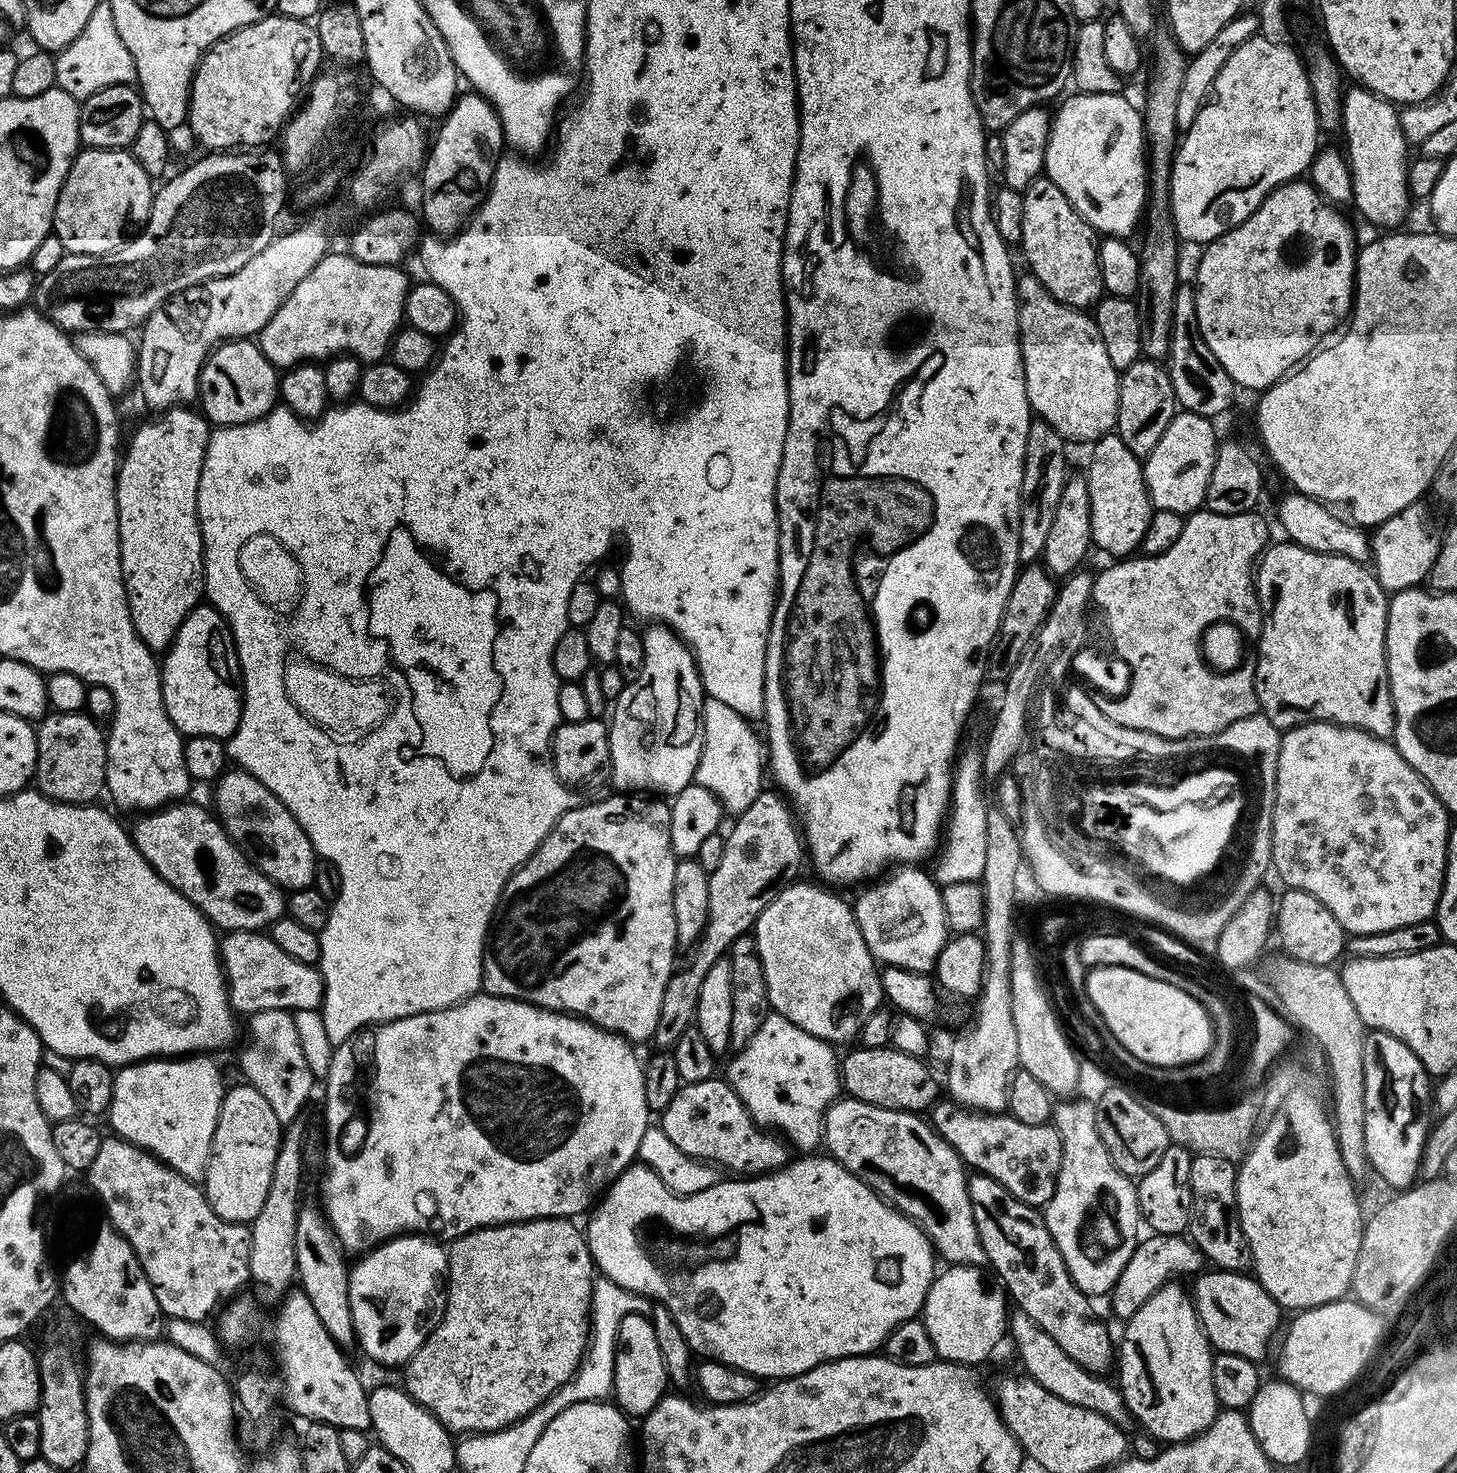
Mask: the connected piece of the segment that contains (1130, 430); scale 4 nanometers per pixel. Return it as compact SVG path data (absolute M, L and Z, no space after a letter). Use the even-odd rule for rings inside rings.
M1141 358L1120 372L1120 389L1118 390L1118 418L1115 431L1130 446L1134 455L1141 458L1148 456L1154 446L1166 434L1166 426L1176 417L1178 405L1174 386L1170 382L1167 367L1159 360Z

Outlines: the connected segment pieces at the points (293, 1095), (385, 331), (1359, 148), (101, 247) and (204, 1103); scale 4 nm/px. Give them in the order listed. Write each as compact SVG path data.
M262 1010L251 1013L249 1020L252 1021L248 1024L248 1049L240 1056L243 1079L254 1086L254 1090L258 1090L258 1094L262 1094L270 1106L274 1106L278 1122L285 1126L305 1111L304 1103L311 1098L314 1085L305 1051L298 1039L295 1018L289 1010Z
M351 254L343 255L322 257L258 333L262 354L277 369L327 362L333 356L345 354L361 362L380 362L389 355L392 339L405 323L404 303L410 279L403 267L374 266L358 262Z
M1352 86L1344 93L1344 105L1342 106L1342 137L1348 143L1346 155L1348 165L1352 171L1352 204L1372 224L1377 224L1380 230L1396 230L1408 216L1408 202L1410 195L1408 190L1408 149L1410 143L1404 136L1400 125L1400 113L1397 105L1391 100L1379 96L1377 92L1371 92L1369 88Z
M84 148L83 151L77 155L76 159L72 161L72 168L68 172L67 178L64 180L64 185L60 191L60 197L56 203L56 219L54 221L54 234L58 238L62 238L62 246L65 253L74 256L105 256L107 252L112 252L121 244L125 243L126 235L124 231L127 230L131 224L136 226L143 225L148 219L150 210L152 209L152 197L154 195L154 180L146 174L146 170L142 170L142 166L138 166L138 162L133 158L131 151L117 150L115 148Z
M189 1054L123 1065L116 1072L114 1098L106 1113L111 1131L120 1139L151 1152L193 1182L203 1181L206 1174L220 1103L226 1091L220 1068L212 1059L208 1054Z

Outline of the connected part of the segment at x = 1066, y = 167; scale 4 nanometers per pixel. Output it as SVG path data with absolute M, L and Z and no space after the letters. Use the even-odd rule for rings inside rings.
M1077 91L1069 100L1059 101L1060 109L1052 116L1050 134L1046 142L1046 162L1043 175L1052 180L1066 196L1070 206L1081 215L1097 233L1105 237L1131 237L1136 223L1141 223L1148 198L1148 170L1144 117L1120 92L1090 94Z

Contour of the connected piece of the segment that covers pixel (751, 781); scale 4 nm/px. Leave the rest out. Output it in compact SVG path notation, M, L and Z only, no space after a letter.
M705 699L702 713L704 722L704 745L696 767L695 783L702 785L710 794L720 799L725 813L739 814L758 798L762 791L760 784L766 780L766 756L762 751L762 740L756 737L749 721L738 710L730 710L726 702Z

